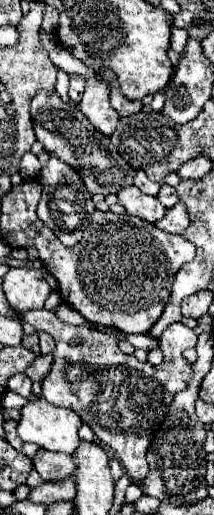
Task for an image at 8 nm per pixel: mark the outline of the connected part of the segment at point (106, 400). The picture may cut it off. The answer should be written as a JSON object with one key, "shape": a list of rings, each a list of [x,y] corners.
{"shape":[[[48,309],[28,313],[16,311],[16,315],[22,321],[32,323],[36,331],[50,333],[56,341],[52,369],[42,381],[42,397],[58,407],[76,411],[94,435],[116,453],[126,475],[132,481],[144,481],[148,475],[146,451],[154,427],[162,423],[172,395],[182,391],[186,381],[192,377],[192,365],[182,357],[182,351],[186,347],[196,347],[198,335],[184,323],[170,325],[160,337],[164,361],[158,367],[152,367],[138,361],[134,355],[124,355],[112,335],[62,323]]]}

